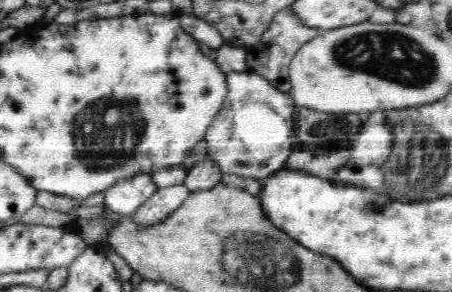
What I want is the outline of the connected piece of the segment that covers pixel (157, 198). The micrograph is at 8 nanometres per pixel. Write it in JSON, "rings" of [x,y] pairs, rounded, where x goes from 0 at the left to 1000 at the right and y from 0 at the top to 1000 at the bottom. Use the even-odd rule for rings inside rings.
{"rings":[[[407,630],[350,647],[290,743],[305,774],[347,771],[396,716],[423,661]]]}

